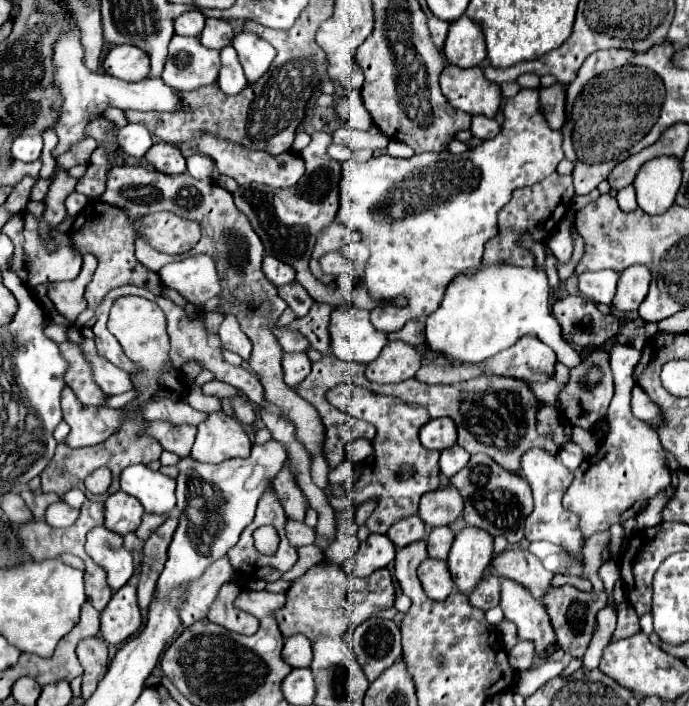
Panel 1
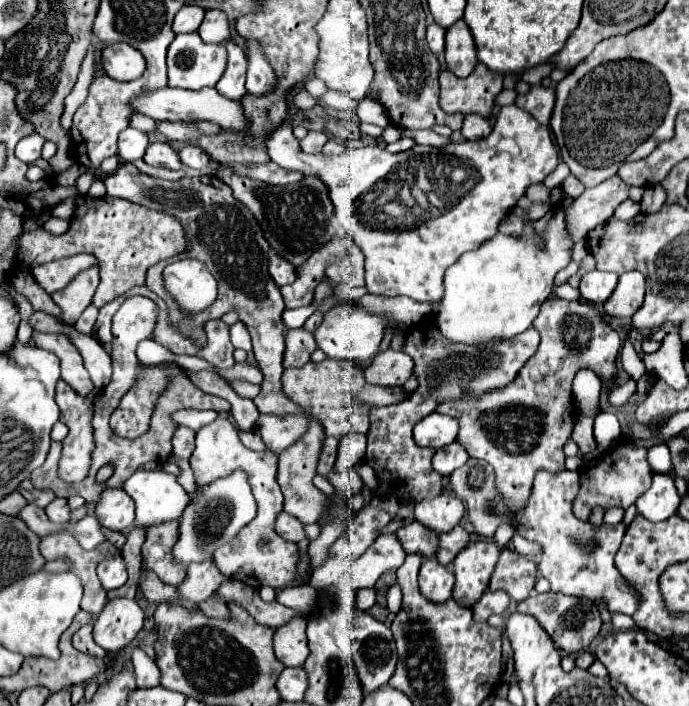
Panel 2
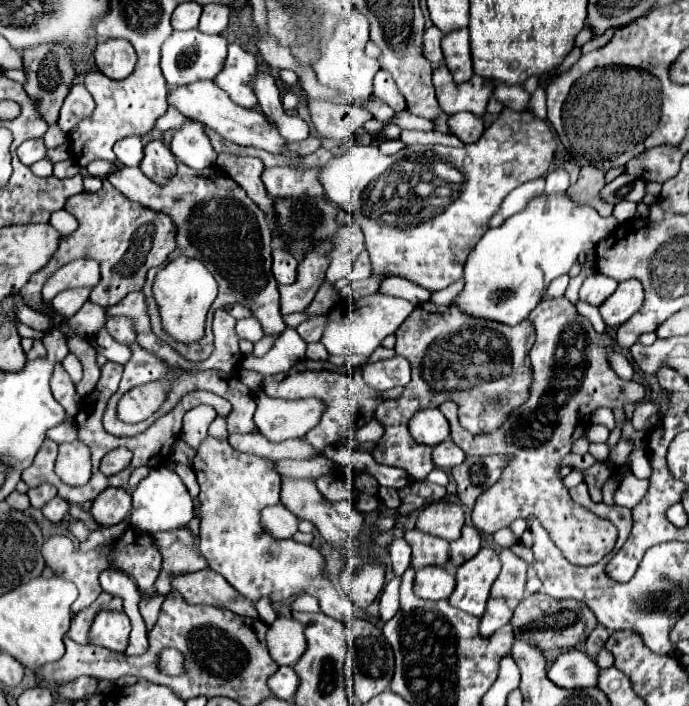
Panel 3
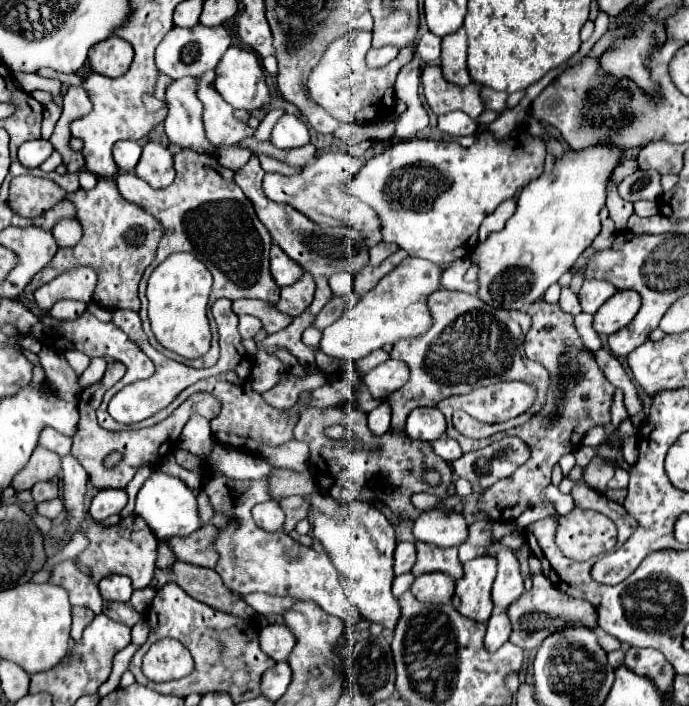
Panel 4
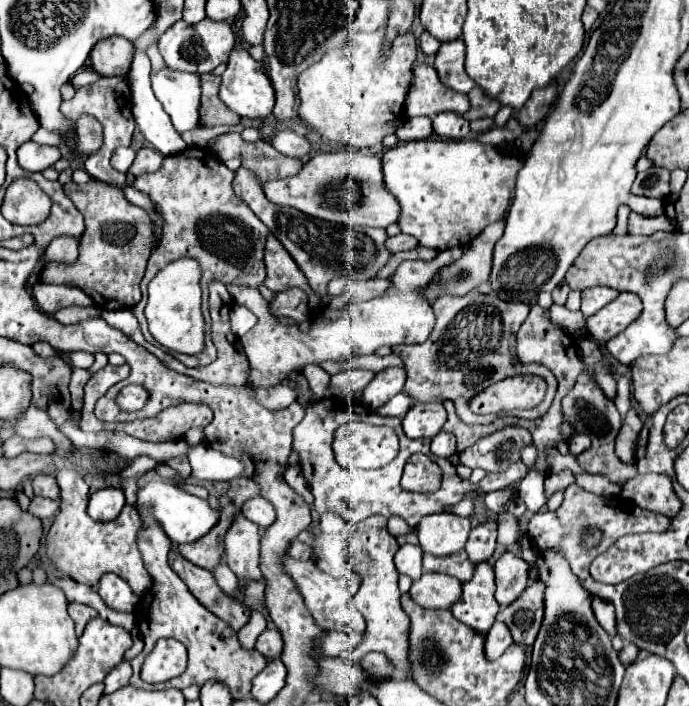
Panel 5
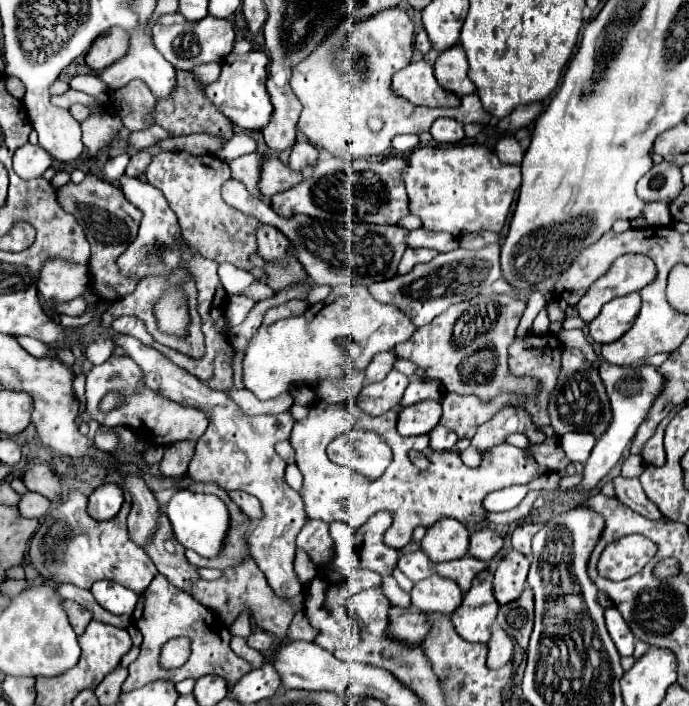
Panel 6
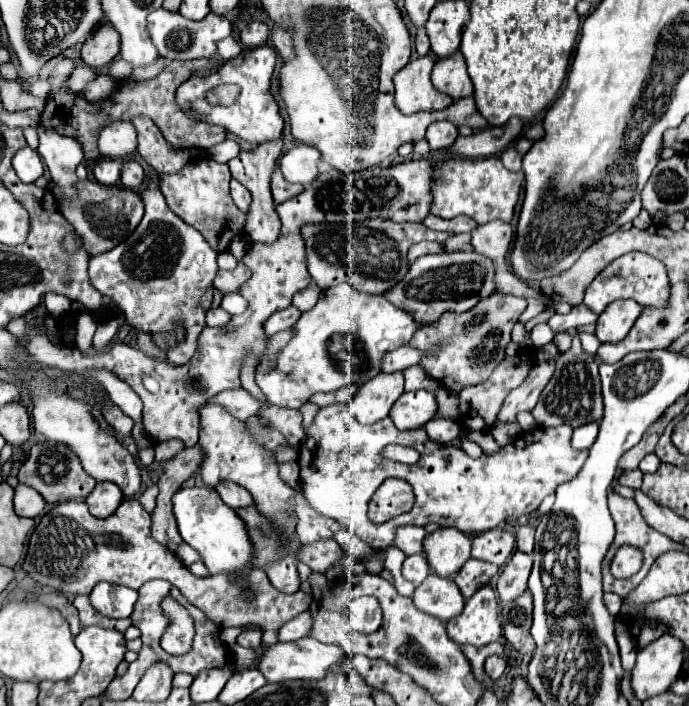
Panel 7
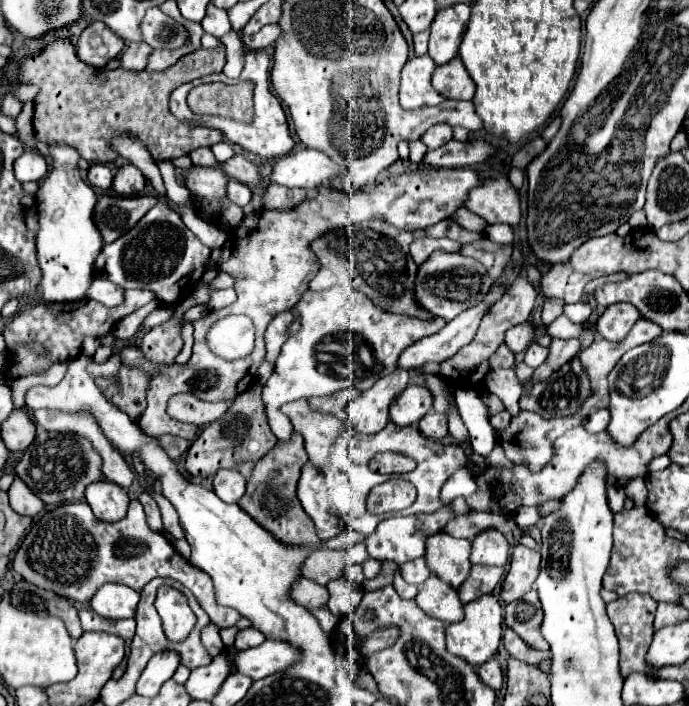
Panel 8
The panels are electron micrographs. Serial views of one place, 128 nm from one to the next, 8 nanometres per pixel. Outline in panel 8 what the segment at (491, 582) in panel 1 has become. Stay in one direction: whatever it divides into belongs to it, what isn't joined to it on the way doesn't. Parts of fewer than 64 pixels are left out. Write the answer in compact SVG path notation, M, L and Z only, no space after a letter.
M490 658L488 662L484 662L484 666L478 666L478 674L480 674L480 680L484 684L488 684L490 688L494 690L500 690L502 688L502 666L498 664L496 658Z

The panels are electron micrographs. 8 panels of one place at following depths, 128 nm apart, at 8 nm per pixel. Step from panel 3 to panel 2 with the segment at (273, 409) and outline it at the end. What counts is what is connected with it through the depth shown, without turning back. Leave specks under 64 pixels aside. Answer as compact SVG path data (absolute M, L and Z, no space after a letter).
M260 416L256 422L256 428L262 436L262 442L266 444L268 452L280 454L284 448L292 446L300 434L306 432L308 422L304 416Z

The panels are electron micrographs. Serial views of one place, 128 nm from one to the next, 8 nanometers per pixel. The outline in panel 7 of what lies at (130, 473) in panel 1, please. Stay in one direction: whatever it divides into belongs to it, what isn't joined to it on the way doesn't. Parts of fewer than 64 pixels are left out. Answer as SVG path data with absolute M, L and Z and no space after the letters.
M182 488L174 494L172 504L182 540L202 556L202 562L206 564L210 574L234 574L238 570L250 570L248 562L252 558L252 544L248 540L246 526L238 518L238 514L218 498L218 492L214 488Z

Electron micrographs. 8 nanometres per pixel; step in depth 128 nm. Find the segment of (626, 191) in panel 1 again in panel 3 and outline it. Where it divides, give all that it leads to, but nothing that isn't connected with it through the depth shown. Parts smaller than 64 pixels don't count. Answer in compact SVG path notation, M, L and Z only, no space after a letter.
M618 202L614 206L614 212L612 216L618 220L618 222L626 222L626 220L632 220L636 216L636 206L634 202Z

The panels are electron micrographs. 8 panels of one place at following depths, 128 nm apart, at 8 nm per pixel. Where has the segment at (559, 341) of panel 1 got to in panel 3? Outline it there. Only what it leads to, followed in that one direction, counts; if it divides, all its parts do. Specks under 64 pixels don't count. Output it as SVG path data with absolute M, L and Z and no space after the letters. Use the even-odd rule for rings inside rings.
M566 192L540 194L522 212L510 216L502 226L490 228L482 236L464 264L464 290L456 296L454 306L460 306L460 310L464 310L464 314L470 318L484 318L492 322L506 322L506 326L516 326L538 306L554 278L566 274L582 252L592 250L600 238L610 236L617 227L618 221L614 216L602 217L594 208L572 202ZM596 408L592 412L592 424L606 424L610 430L614 428L614 416L612 416L612 410L608 408Z

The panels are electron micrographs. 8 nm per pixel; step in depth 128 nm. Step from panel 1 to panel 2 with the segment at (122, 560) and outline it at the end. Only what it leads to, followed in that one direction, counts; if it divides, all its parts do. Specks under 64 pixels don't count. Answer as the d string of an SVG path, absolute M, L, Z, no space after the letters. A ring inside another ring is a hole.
M94 514L80 520L74 526L74 536L84 550L96 550L100 544L104 544L108 540L102 532L102 524L98 522L98 518ZM120 554L106 556L98 564L98 578L106 590L120 588L128 580L128 572L126 572L126 564L124 564L122 556Z

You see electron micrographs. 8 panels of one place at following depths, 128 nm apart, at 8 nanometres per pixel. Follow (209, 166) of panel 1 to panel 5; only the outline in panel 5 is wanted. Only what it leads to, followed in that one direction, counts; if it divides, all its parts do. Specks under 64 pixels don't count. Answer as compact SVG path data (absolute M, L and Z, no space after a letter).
M164 68L152 76L152 90L164 112L170 116L176 132L188 132L200 126L200 76Z

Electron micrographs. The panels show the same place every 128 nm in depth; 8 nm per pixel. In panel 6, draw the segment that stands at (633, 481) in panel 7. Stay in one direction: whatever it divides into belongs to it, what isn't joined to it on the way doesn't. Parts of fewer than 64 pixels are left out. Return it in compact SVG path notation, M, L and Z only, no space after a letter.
M630 454L624 462L622 462L622 476L640 476L642 472L644 472L644 462L642 462L642 458L640 456L634 456L634 454Z

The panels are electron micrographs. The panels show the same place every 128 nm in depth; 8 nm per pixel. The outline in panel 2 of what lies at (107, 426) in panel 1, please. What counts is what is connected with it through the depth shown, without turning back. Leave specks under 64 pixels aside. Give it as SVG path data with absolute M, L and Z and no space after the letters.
M58 382L56 386L56 404L60 406L60 422L64 422L68 426L68 436L62 440L62 458L60 458L60 478L74 484L80 482L86 472L88 472L88 464L90 464L90 454L94 450L94 438L92 438L92 402L90 398L82 398L78 396L66 382Z

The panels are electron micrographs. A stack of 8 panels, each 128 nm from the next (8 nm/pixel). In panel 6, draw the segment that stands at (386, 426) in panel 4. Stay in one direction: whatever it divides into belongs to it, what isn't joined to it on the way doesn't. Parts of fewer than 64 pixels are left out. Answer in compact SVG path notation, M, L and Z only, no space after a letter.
M416 376L410 378L410 384L404 392L404 398L400 400L400 406L410 406L410 404L416 404L416 402L422 402L426 398L432 398L432 400L440 400L442 398L442 388L438 382L428 382L428 380L420 380Z

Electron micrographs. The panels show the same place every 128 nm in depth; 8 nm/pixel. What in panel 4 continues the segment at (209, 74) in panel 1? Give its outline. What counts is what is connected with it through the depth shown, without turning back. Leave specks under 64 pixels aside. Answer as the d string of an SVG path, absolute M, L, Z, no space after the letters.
M196 24L192 28L174 26L156 48L156 66L162 74L170 76L172 80L184 78L184 76L200 78L204 72L214 70L218 66L228 46L230 46L230 36L222 26L216 26L216 28L208 28L202 24Z

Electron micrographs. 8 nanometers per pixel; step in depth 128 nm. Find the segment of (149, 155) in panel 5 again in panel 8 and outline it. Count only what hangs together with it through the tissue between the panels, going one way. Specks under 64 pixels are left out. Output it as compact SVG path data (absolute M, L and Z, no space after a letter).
M126 164L126 166L120 166L116 176L114 176L114 192L120 194L120 196L132 196L132 194L138 194L144 190L144 184L146 184L146 178L144 174L132 166L132 164Z

